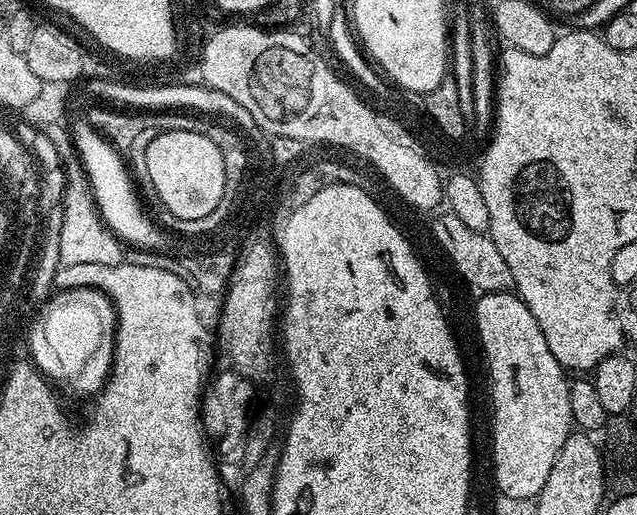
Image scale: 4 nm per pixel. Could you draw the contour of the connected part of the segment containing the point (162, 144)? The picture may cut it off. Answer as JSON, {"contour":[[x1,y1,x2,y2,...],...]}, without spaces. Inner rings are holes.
{"contour":[[163,131,149,141,149,149,145,153,145,161,149,164,149,181,157,188,161,201,165,201,165,209,169,213,187,221,204,221,209,213,220,204,221,195,225,193,225,161,223,150,209,137,197,132]]}

